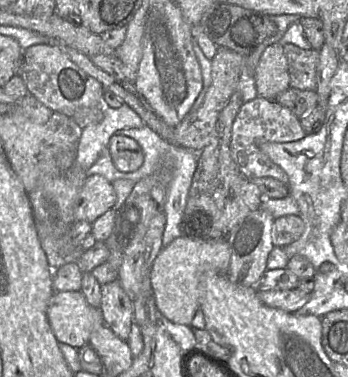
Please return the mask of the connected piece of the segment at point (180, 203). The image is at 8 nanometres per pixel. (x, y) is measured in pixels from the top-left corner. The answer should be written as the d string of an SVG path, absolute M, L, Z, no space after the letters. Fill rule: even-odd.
M146 124L141 128L125 128L119 130L117 133L131 137L138 142L144 153L143 165L134 172L121 172L114 166L109 148L105 147L101 151L95 163L87 170L87 176L98 174L106 178L111 183L117 179L128 179L133 182L137 182L147 176L162 172L165 184L165 197L163 203L165 225L162 234L162 246L165 247L174 239L182 235L181 222L186 208L192 179L196 171L199 152L166 142Z

